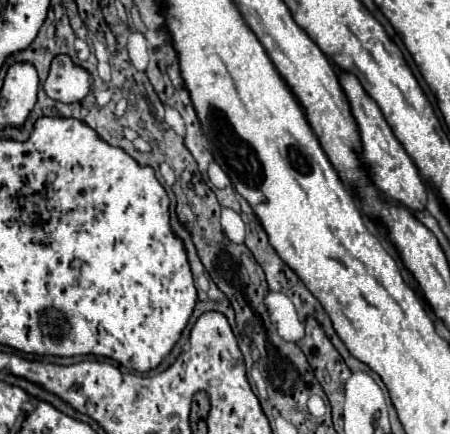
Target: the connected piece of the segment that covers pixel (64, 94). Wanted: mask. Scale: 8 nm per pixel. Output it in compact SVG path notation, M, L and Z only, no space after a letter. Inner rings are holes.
M58 55L52 61L44 91L48 97L62 103L82 101L90 91L90 73L74 65L68 55Z

